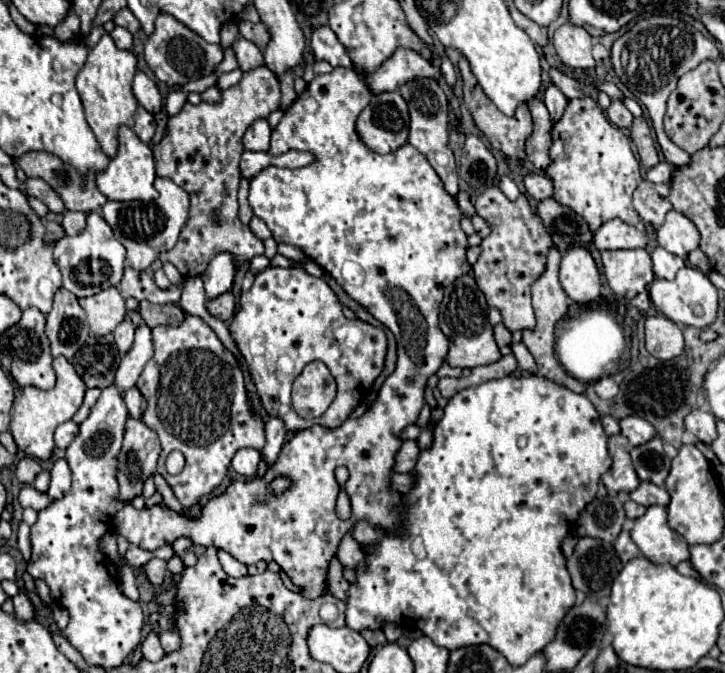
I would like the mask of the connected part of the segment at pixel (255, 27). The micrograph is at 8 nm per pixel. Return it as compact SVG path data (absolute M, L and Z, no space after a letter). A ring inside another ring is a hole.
M240 21L238 25L238 31L244 39L252 41L254 45L258 45L260 49L264 49L264 43L270 41L270 33L266 29L266 25L260 21L260 23L250 23L250 21Z

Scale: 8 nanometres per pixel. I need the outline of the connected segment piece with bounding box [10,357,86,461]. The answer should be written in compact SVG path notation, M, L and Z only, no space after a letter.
M64 357L54 359L54 371L56 371L56 379L58 379L54 389L50 389L50 391L40 391L36 387L22 389L18 403L14 403L12 423L10 423L10 433L14 435L18 449L40 461L46 461L54 455L54 447L56 447L54 429L60 423L64 423L76 415L76 411L80 409L80 405L84 401L84 393L86 393L84 381L76 375L76 371L72 371L72 365Z

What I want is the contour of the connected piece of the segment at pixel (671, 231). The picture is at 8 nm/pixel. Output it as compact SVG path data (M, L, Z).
M670 211L666 215L662 227L656 231L656 241L666 251L686 259L686 255L698 247L700 233L696 231L696 227L690 219L686 219L678 211Z

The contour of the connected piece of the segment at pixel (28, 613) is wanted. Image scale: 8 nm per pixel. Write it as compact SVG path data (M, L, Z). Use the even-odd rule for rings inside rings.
M20 591L16 597L12 597L14 603L14 617L18 621L32 621L34 619L34 611L32 611L32 603L26 597L24 591Z

